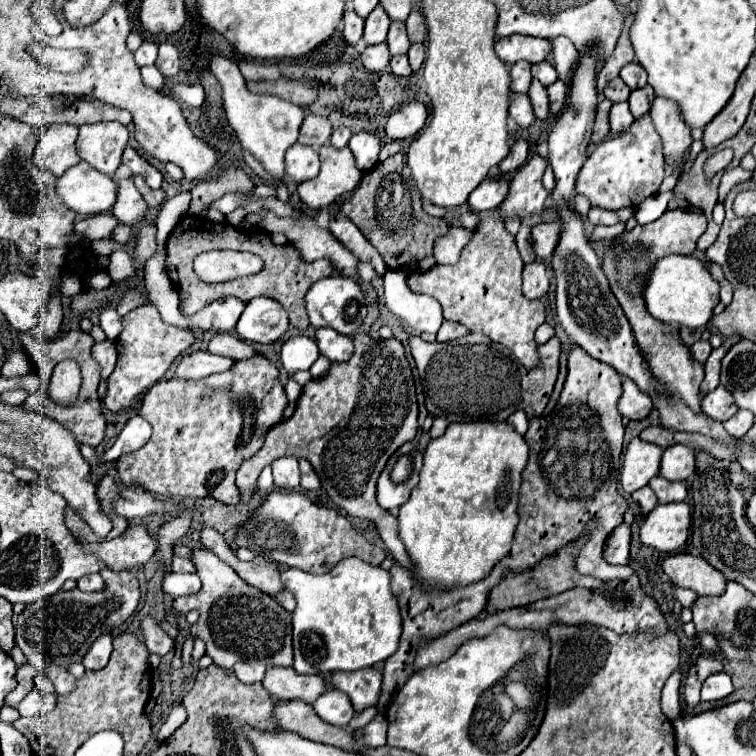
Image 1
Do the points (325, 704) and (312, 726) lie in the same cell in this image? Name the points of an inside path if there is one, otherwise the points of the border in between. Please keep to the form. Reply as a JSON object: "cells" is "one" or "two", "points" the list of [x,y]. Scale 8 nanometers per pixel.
{"cells":"two","points":[[313,705],[314,711],[319,715],[319,718],[321,720],[324,720],[325,722],[328,722],[329,724],[335,726],[346,727]]}

